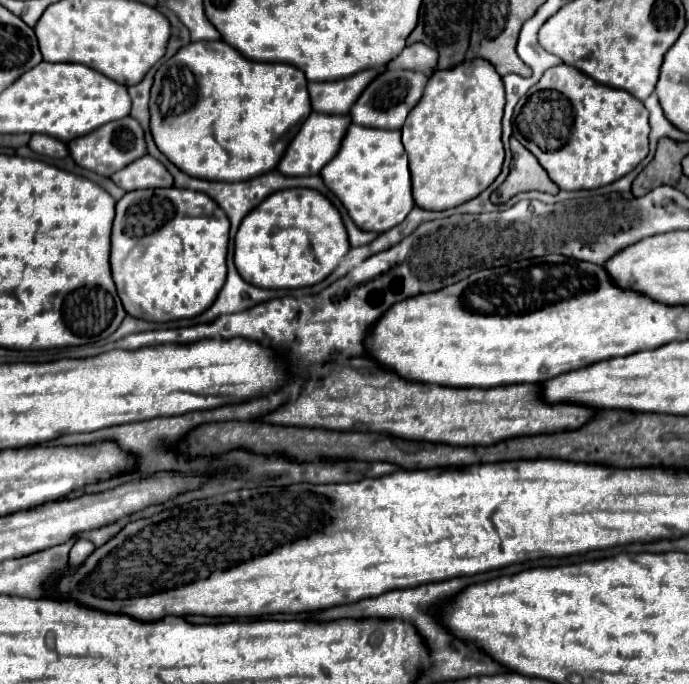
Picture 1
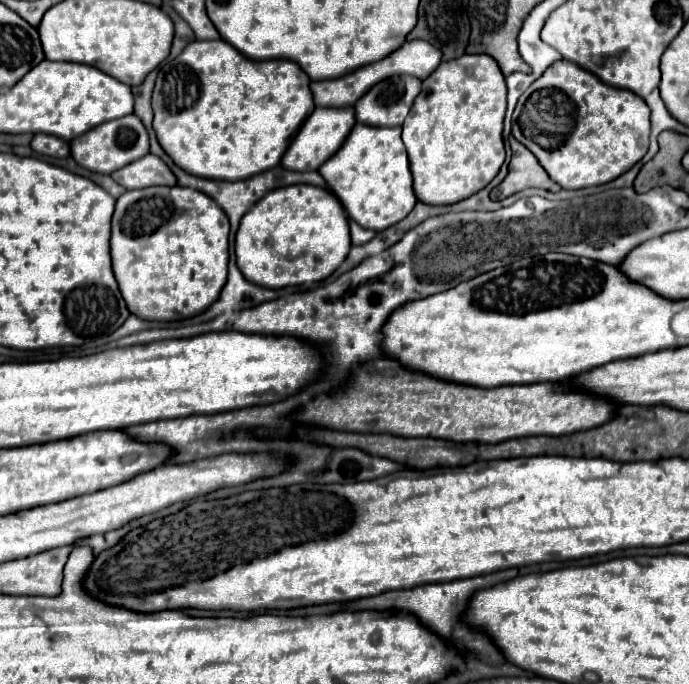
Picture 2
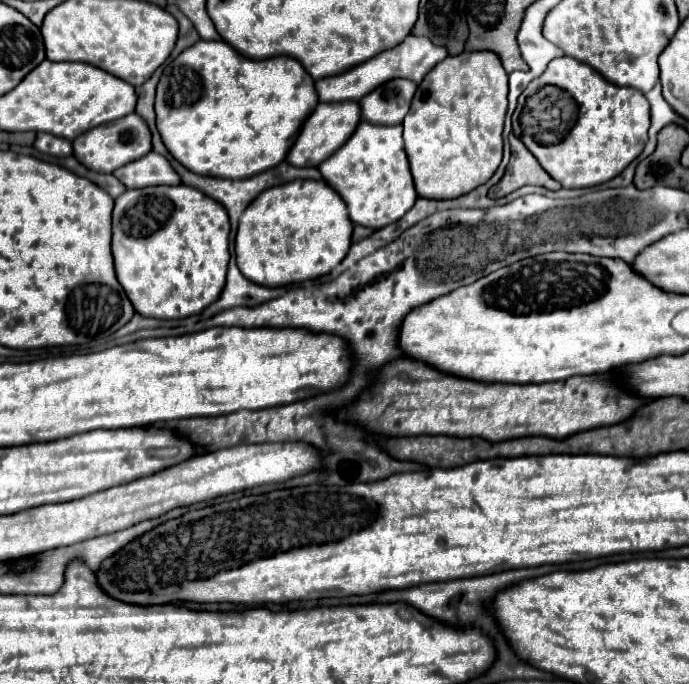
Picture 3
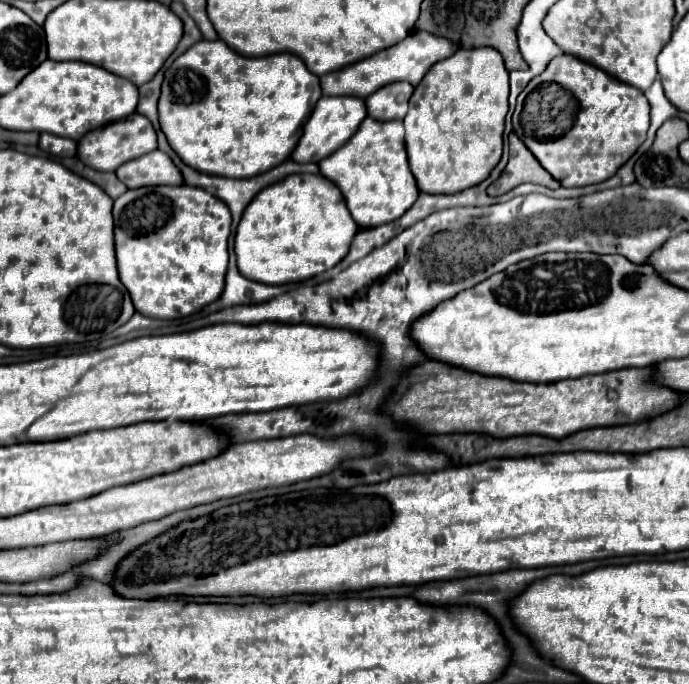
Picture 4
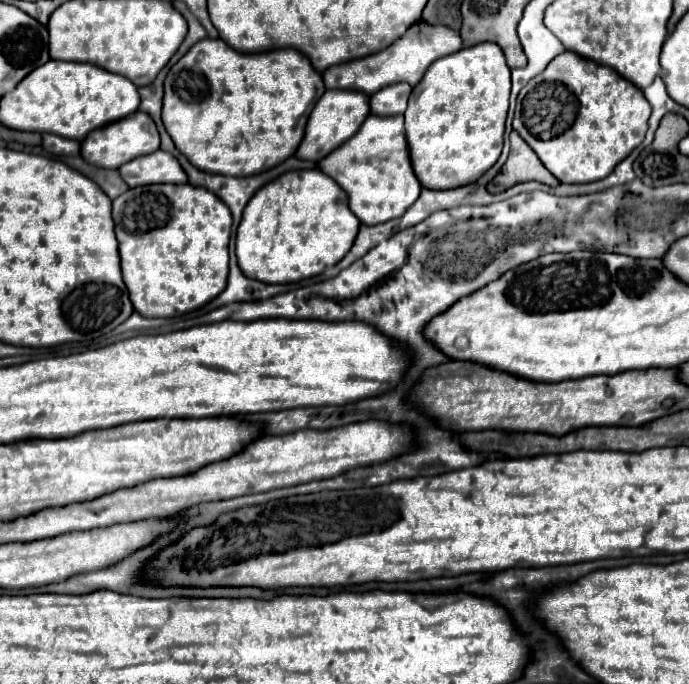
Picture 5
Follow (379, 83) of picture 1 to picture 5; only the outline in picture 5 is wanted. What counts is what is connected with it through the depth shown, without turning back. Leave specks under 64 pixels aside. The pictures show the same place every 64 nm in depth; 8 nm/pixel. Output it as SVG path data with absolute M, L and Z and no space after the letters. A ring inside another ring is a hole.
M390 84L370 96L370 112L376 116L404 114L410 92L412 92L410 84Z

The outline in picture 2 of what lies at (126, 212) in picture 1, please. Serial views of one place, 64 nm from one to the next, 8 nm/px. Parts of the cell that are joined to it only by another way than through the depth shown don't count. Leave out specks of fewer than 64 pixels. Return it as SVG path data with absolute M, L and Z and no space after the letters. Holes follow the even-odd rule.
M154 186L144 190L124 192L116 200L112 218L112 270L120 286L120 294L130 310L144 320L170 322L202 314L224 286L228 274L228 232L230 222L224 210L204 192L182 186Z

